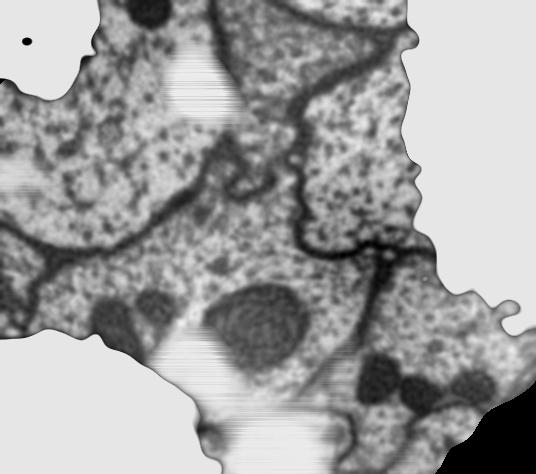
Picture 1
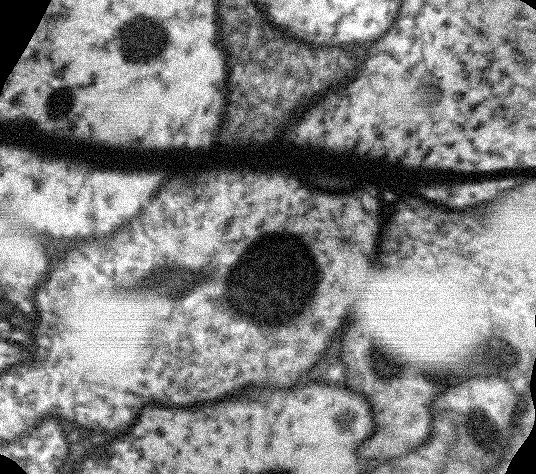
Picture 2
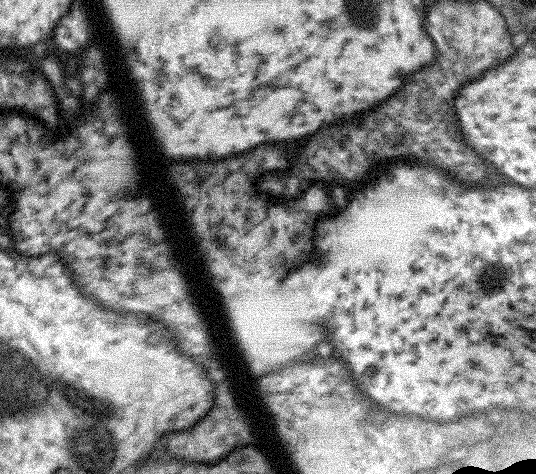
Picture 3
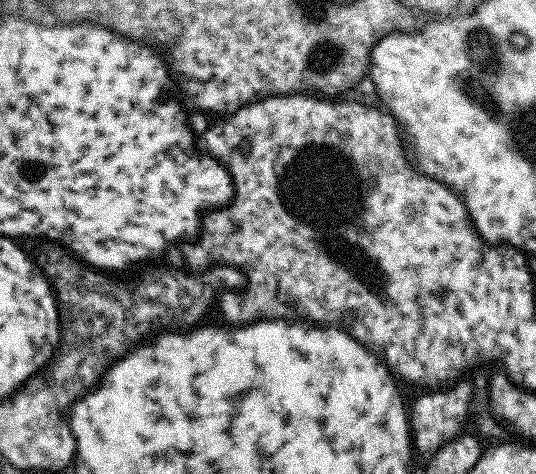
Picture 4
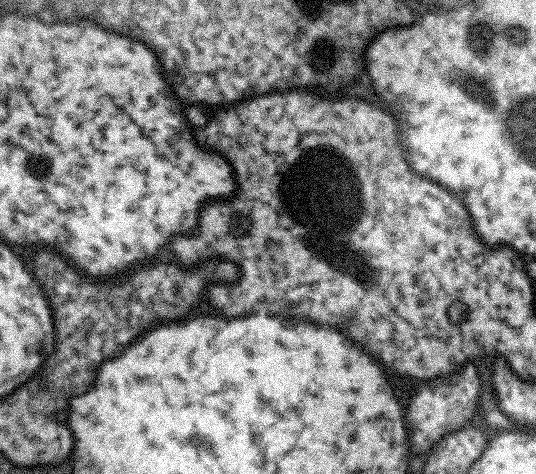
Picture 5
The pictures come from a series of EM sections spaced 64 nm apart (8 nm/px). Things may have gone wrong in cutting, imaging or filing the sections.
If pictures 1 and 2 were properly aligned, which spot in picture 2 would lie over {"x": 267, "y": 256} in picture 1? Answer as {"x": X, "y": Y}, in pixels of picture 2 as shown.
{"x": 265, "y": 206}

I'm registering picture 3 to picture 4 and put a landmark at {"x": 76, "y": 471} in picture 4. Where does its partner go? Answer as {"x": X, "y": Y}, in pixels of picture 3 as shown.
{"x": 423, "y": 3}

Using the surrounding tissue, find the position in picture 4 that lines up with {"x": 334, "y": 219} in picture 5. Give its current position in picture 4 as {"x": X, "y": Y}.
{"x": 329, "y": 213}

